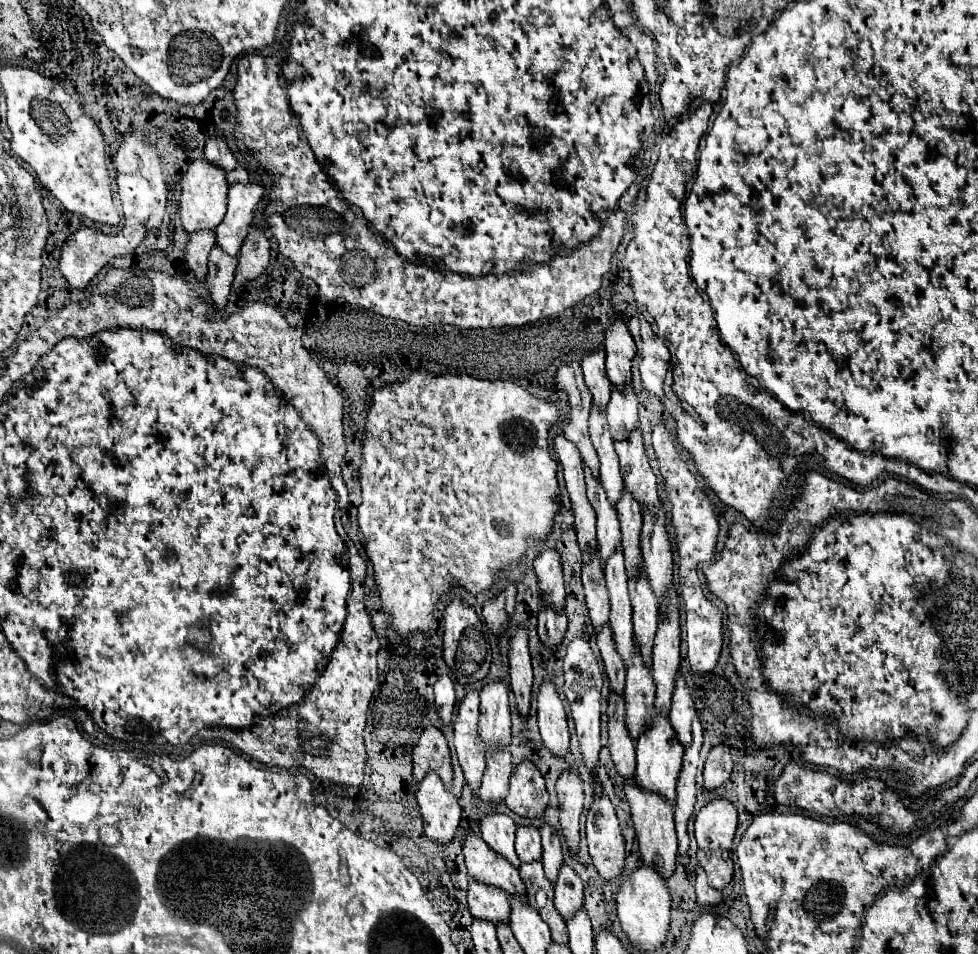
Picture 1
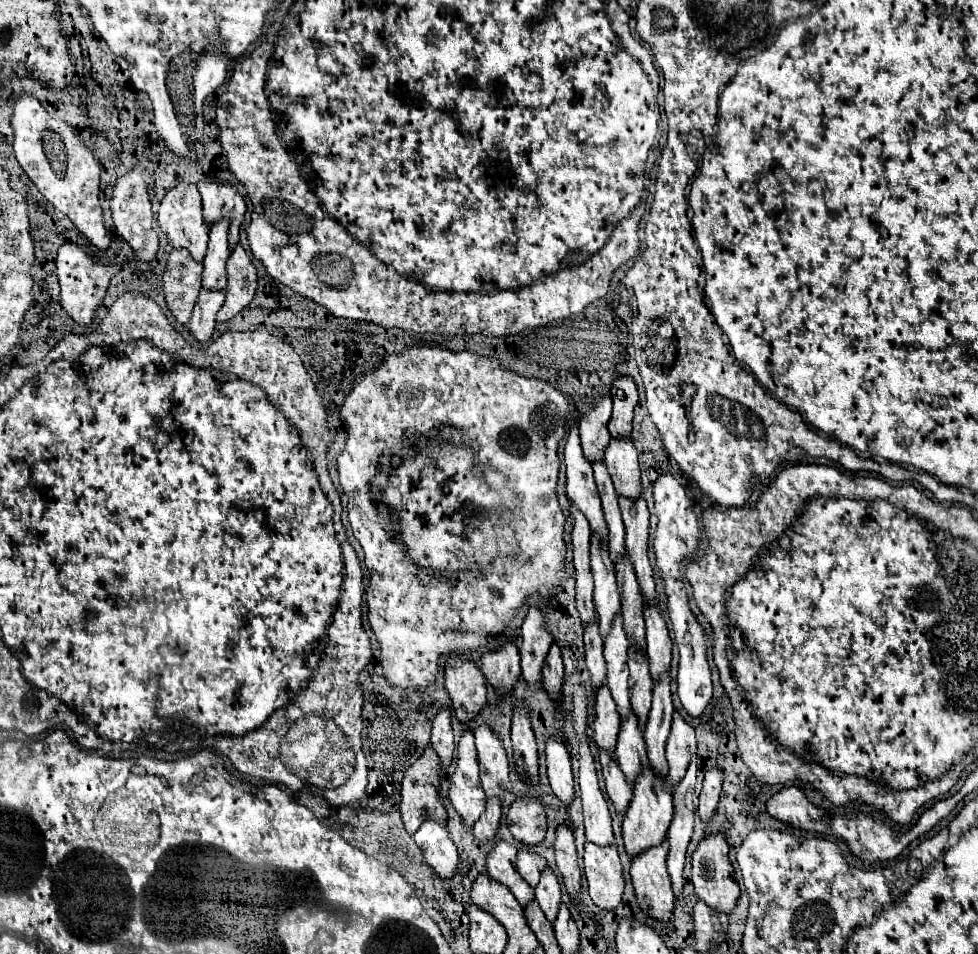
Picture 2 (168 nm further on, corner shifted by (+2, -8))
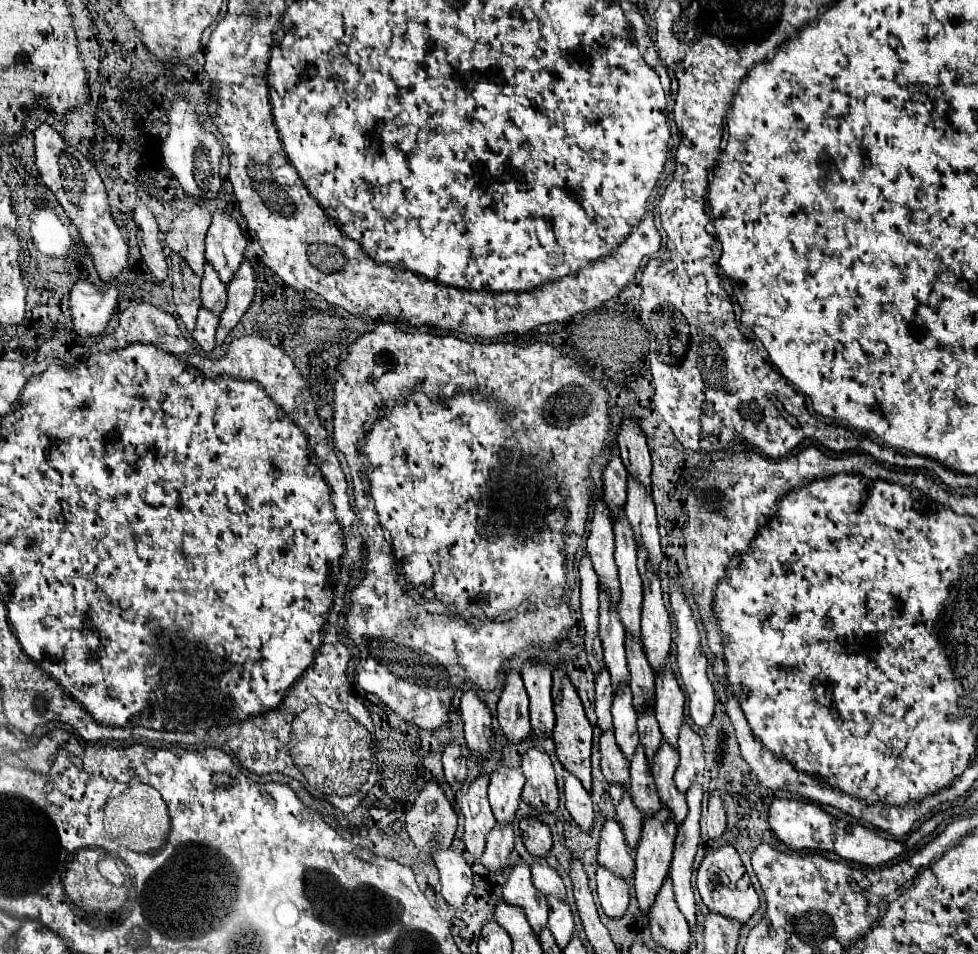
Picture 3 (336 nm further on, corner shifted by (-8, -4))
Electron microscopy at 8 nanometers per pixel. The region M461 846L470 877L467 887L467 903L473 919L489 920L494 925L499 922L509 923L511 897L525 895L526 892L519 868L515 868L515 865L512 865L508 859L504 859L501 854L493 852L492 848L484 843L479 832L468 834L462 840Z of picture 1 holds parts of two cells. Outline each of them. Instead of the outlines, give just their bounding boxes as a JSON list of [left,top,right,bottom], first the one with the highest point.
[[461,832,526,897],[467,880,511,925]]

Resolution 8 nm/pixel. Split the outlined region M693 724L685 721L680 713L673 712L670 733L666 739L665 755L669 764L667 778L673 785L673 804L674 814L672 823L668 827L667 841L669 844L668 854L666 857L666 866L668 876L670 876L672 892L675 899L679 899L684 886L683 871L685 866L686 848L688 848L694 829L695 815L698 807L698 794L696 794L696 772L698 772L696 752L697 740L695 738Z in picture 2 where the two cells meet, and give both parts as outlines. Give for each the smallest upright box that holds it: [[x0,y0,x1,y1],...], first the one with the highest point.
[[665,712,697,787],[666,760,698,900]]

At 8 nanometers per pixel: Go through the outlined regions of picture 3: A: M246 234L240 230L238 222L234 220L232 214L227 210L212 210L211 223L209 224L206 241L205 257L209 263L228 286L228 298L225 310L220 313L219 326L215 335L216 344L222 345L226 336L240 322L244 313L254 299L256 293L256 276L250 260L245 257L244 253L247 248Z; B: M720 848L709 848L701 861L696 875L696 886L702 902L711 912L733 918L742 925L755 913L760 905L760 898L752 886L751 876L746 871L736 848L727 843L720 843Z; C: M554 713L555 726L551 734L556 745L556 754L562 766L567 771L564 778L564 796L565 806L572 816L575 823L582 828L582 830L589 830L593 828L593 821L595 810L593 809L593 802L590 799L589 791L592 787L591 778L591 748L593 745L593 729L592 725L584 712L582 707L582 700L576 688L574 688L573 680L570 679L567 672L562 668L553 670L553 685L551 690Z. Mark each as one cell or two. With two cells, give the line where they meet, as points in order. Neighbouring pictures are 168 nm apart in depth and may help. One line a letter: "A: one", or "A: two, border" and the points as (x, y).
A: two, border (245, 257), (236, 268), (227, 285)
B: one
C: two, border (567, 772), (569, 771), (588, 791)

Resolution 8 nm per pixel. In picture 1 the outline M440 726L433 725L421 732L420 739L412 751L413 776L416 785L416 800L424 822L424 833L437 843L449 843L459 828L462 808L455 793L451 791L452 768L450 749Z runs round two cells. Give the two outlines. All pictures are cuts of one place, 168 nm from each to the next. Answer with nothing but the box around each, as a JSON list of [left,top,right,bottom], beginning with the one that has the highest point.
[[412,725,452,788],[416,771,462,843]]

